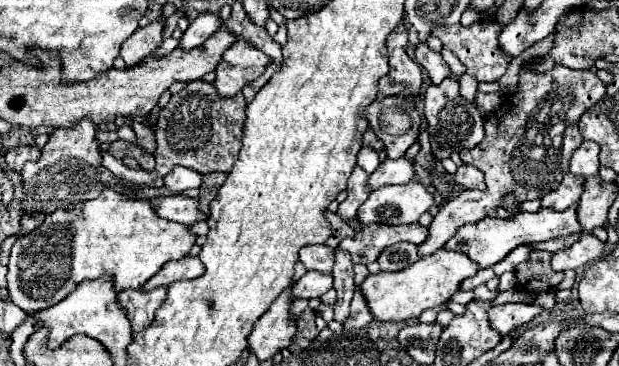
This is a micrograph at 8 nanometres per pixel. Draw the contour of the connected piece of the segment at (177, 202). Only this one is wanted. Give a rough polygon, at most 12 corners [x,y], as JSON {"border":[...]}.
{"border":[[183,194],[155,198],[155,214],[181,224],[207,218],[197,210],[197,200]]}

